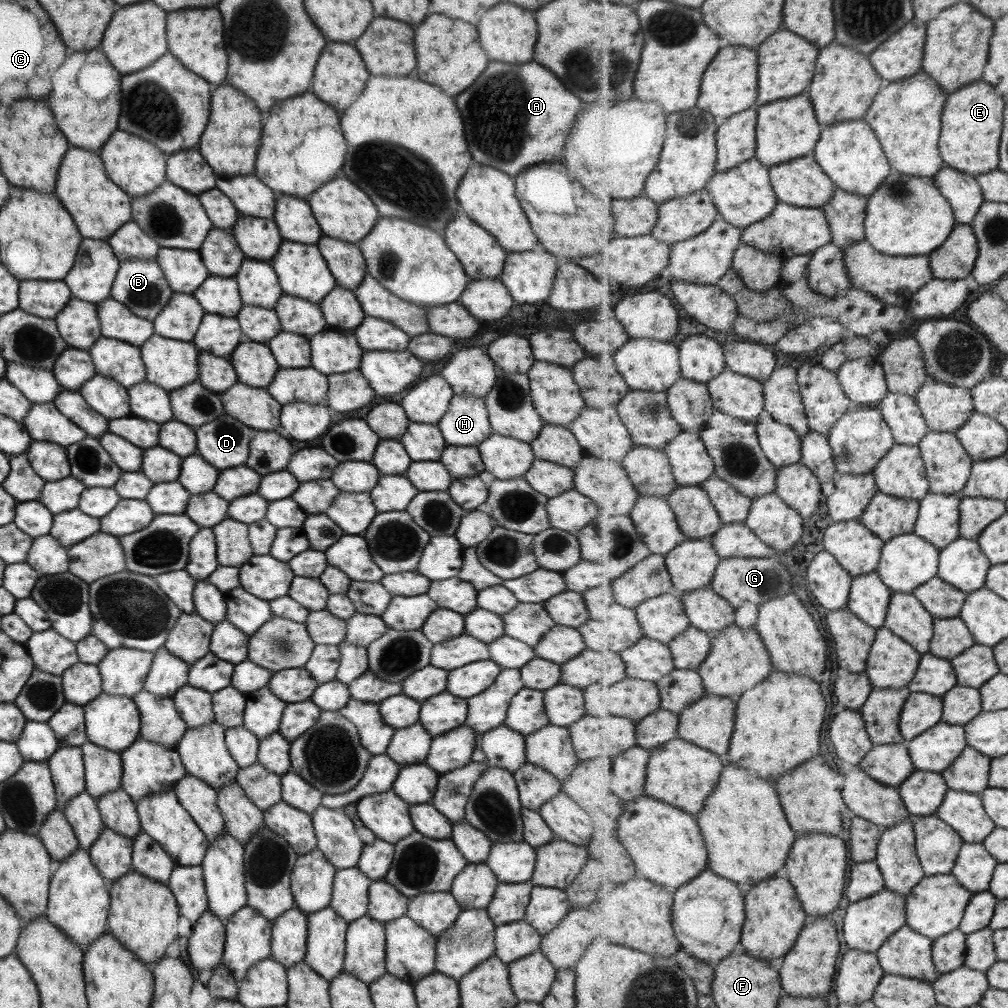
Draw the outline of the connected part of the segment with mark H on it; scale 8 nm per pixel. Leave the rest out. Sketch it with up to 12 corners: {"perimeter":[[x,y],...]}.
{"perimeter":[[452,395],[436,424],[446,445],[491,433],[482,398]]}

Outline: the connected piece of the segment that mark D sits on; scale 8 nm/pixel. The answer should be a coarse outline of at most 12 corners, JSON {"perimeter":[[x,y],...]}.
{"perimeter":[[227,413],[194,428],[218,471],[245,464],[254,431]]}

